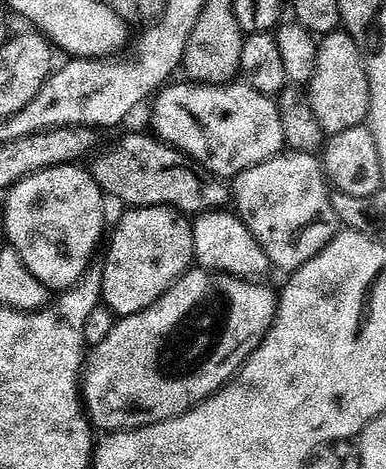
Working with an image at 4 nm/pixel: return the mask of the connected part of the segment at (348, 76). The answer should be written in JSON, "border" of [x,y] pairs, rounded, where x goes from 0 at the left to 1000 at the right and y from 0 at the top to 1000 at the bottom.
{"border":[[[891,64],[829,79],[816,166],[795,181],[801,224],[845,292],[933,273],[956,252],[956,168],[925,92]]]}

